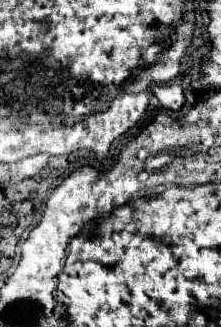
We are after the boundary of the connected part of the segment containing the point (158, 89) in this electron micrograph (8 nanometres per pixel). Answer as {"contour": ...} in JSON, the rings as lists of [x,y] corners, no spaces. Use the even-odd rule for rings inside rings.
{"contour":[[[170,84],[170,86],[154,86],[152,88],[154,96],[160,100],[160,104],[166,110],[180,110],[184,104],[184,94],[180,84]]]}

